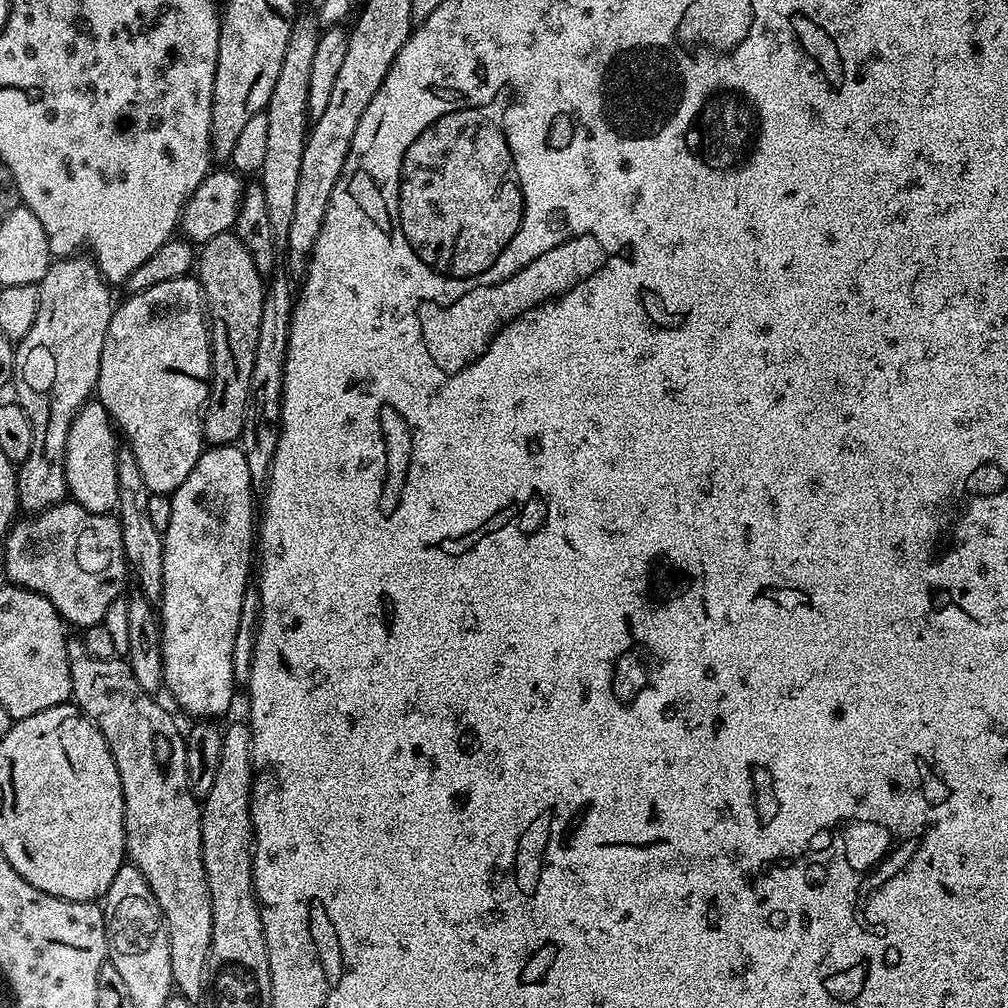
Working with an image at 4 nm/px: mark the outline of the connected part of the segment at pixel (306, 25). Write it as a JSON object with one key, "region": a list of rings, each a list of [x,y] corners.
{"region":[[[297,15],[292,22],[290,42],[286,46],[286,58],[282,58],[282,70],[278,70],[278,82],[274,82],[274,94],[270,94],[267,106],[269,123],[266,162],[258,173],[258,182],[266,194],[266,218],[270,222],[275,243],[287,245],[290,222],[294,222],[294,201],[298,195],[298,178],[302,166],[302,150],[308,138],[310,117],[310,66],[314,63],[314,50],[318,50],[318,38],[322,28],[317,17]]]}

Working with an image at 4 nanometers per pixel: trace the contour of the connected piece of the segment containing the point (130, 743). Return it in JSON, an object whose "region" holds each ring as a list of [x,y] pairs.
{"region":[[[72,638],[68,641],[68,661],[72,675],[72,700],[84,715],[92,719],[102,738],[106,738],[114,766],[118,766],[124,795],[124,851],[130,863],[142,870],[142,878],[150,882],[154,898],[158,898],[158,906],[162,906],[170,938],[170,974],[175,991],[198,1002],[204,982],[210,976],[208,955],[214,920],[210,910],[206,870],[202,862],[201,805],[190,790],[186,774],[185,733],[182,728],[180,732],[175,718],[156,701],[157,697],[138,686],[138,678],[134,678],[134,670],[128,665],[127,659],[103,660],[91,656],[83,639]]]}

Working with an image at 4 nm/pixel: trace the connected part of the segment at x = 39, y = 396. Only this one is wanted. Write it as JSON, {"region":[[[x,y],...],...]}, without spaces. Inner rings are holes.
{"region":[[[84,254],[56,258],[49,263],[46,274],[38,285],[38,314],[34,314],[34,326],[15,345],[14,369],[15,399],[26,410],[30,426],[34,426],[34,443],[30,455],[19,465],[16,474],[16,498],[25,513],[44,512],[55,504],[65,503],[68,496],[66,482],[66,438],[70,426],[83,404],[89,403],[98,382],[98,366],[102,358],[102,346],[106,342],[106,330],[114,311],[113,289],[110,287],[96,261]]]}

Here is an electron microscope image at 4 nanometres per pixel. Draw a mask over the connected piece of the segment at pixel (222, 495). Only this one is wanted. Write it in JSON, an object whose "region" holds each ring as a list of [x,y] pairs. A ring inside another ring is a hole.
{"region":[[[218,444],[215,446],[205,447],[201,452],[198,462],[194,462],[194,470],[190,470],[190,478],[186,478],[186,482],[182,482],[182,486],[178,486],[176,492],[171,493],[172,497],[172,509],[170,510],[170,526],[166,526],[166,530],[162,533],[164,537],[164,553],[162,554],[162,594],[158,601],[158,619],[160,621],[160,645],[162,646],[162,666],[164,667],[164,688],[166,692],[176,699],[176,704],[184,712],[189,712],[190,715],[196,716],[192,718],[220,718],[224,711],[232,704],[232,695],[236,692],[238,687],[238,681],[234,674],[234,638],[238,634],[240,629],[240,619],[242,618],[242,602],[244,601],[244,595],[246,590],[250,587],[250,580],[248,580],[248,571],[253,571],[254,568],[254,512],[252,516],[252,495],[254,495],[254,489],[252,487],[252,479],[250,478],[250,469],[246,467],[246,458],[242,454],[242,450],[236,444]]]}

